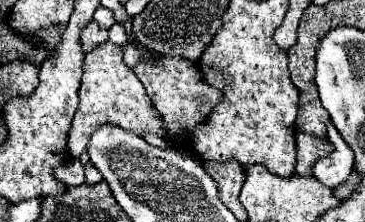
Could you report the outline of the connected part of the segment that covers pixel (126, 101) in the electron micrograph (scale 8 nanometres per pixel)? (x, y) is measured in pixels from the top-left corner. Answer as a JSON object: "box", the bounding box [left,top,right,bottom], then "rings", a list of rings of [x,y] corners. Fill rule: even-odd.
{"box":[68,42,174,158],"rings":[[[106,42],[102,46],[96,46],[92,52],[86,54],[84,60],[84,76],[80,86],[80,106],[72,120],[72,130],[68,134],[68,150],[74,158],[80,158],[82,152],[86,152],[86,144],[90,140],[92,130],[96,130],[100,124],[116,122],[124,130],[132,130],[134,134],[152,132],[168,142],[172,146],[174,138],[168,136],[162,130],[162,118],[154,114],[154,108],[150,106],[150,100],[146,98],[146,92],[142,90],[142,82],[134,76],[134,72],[122,62],[122,50],[120,46]]]}

